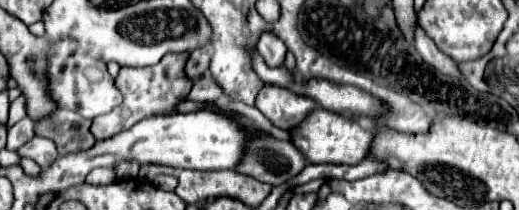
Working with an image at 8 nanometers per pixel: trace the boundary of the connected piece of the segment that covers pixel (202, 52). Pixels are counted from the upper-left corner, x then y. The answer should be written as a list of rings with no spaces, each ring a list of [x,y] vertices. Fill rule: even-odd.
[[[197,47],[191,53],[191,59],[189,59],[187,67],[185,67],[187,75],[191,77],[191,81],[195,81],[205,71],[209,71],[209,59],[211,59],[211,49],[209,47]]]

